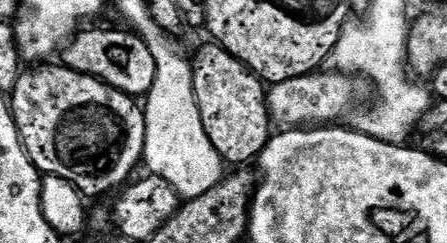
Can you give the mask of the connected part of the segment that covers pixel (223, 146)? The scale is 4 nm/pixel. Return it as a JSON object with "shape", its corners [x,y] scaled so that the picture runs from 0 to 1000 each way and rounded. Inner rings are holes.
{"shape":[[[483,173],[465,177],[430,251],[430,354],[447,486],[497,658],[517,683],[544,683],[582,646],[611,551],[597,370],[591,342],[501,193]]]}

